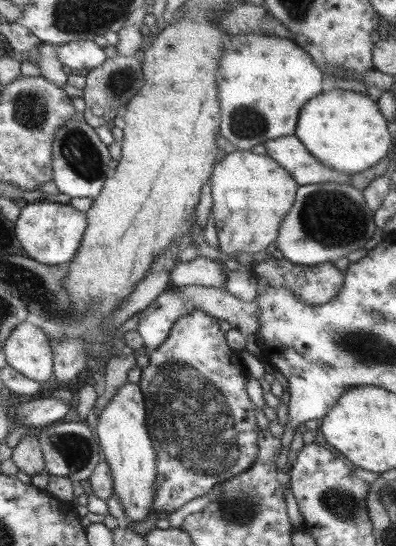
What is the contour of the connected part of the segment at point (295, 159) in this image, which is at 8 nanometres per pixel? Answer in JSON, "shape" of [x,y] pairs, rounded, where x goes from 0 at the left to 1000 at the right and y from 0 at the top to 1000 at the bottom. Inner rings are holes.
{"shape":[[[720,247],[664,260],[672,284],[720,310],[753,337],[801,337],[806,333],[861,333],[884,337],[886,321],[851,315],[806,299],[745,247]]]}

